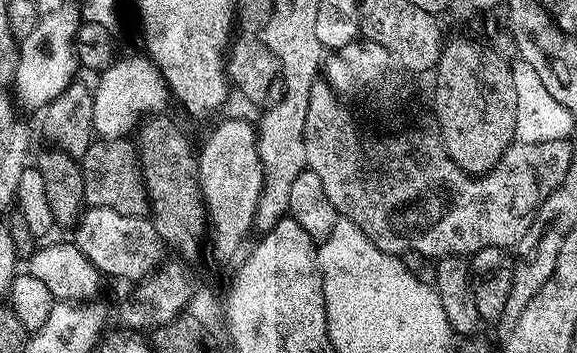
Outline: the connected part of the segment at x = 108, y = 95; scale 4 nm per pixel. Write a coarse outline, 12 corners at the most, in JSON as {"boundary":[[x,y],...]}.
{"boundary":[[148,55],[118,58],[93,88],[93,131],[122,139],[166,111]]}

